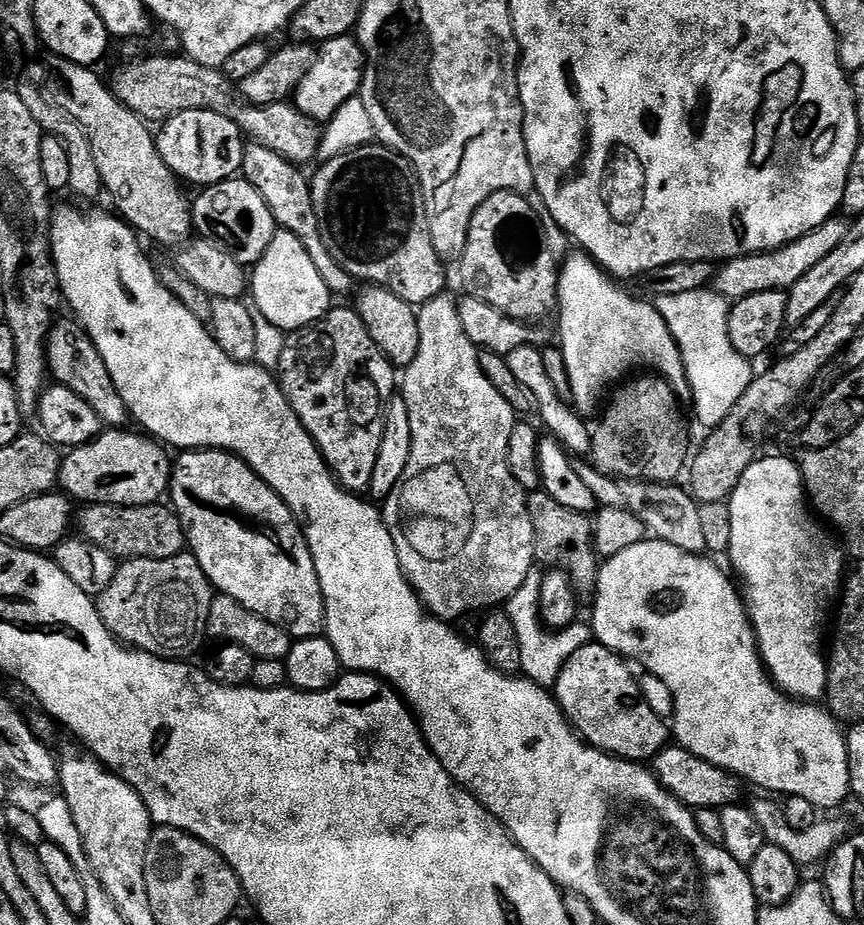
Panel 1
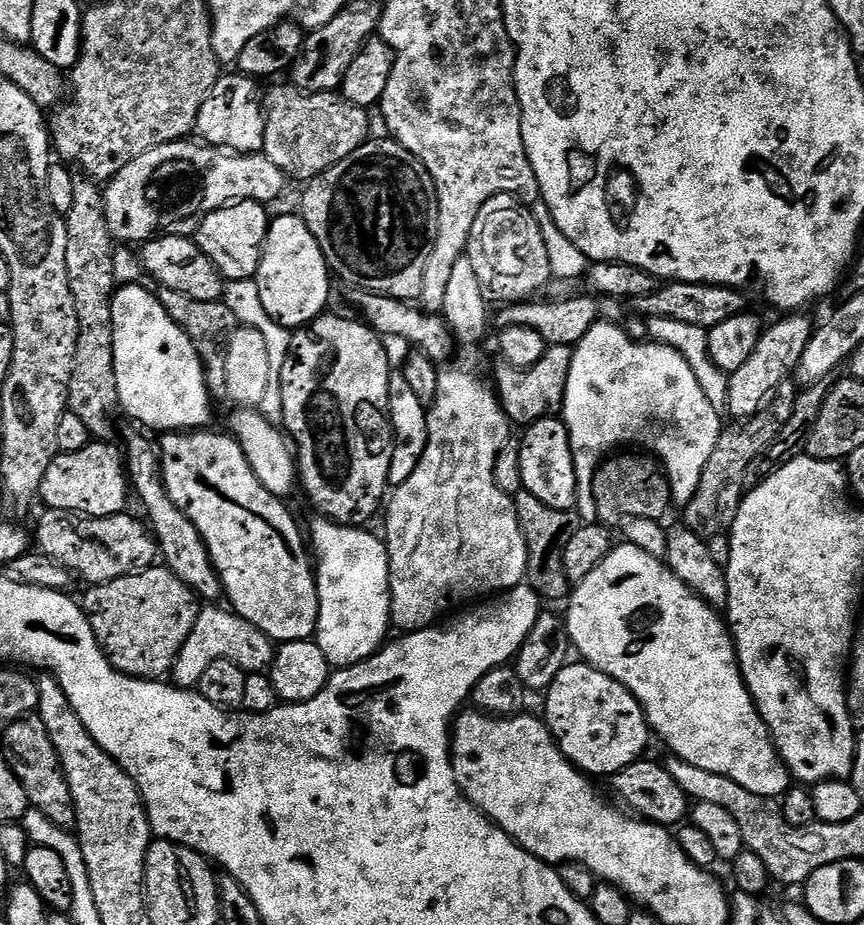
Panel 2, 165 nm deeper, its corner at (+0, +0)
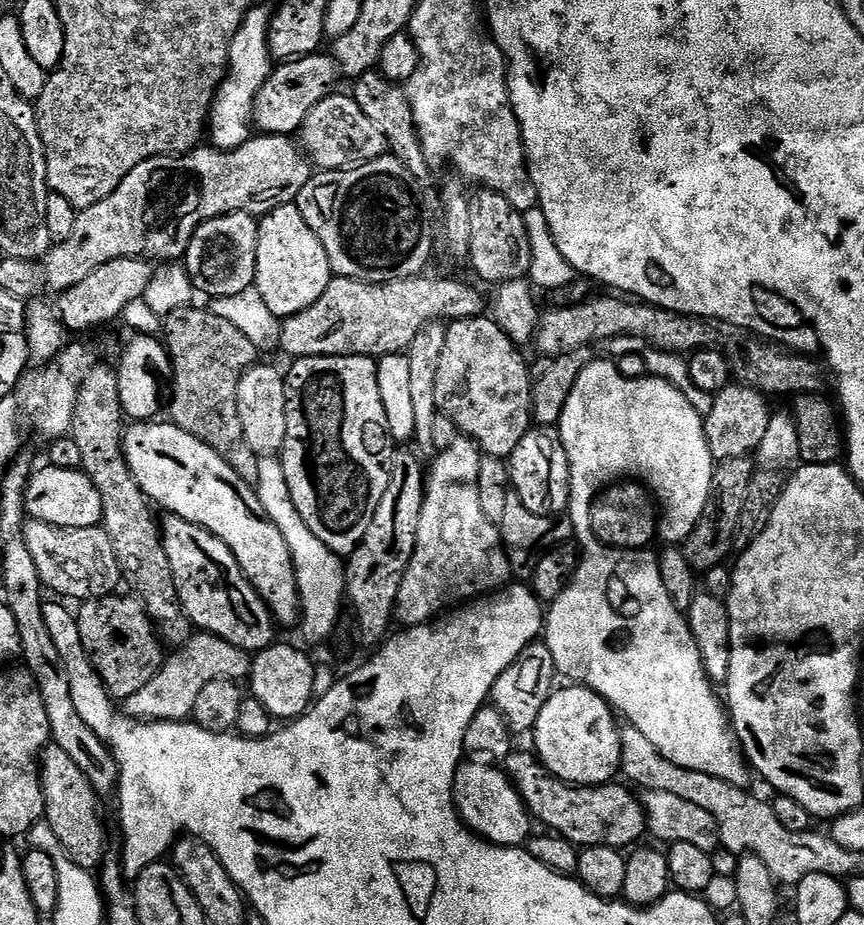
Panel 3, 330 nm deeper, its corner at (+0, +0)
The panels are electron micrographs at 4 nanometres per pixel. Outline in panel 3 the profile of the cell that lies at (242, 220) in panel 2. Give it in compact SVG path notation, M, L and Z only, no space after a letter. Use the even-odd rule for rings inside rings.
M231 212L225 216L215 216L208 220L194 234L188 247L188 253L183 256L182 264L187 269L189 278L197 293L205 292L208 298L242 294L242 290L253 287L256 283L256 255L258 254L258 220L246 212Z

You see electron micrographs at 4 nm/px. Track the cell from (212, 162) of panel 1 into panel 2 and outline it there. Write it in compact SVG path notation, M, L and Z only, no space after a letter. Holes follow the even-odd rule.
M221 75L219 82L210 90L202 110L198 110L195 135L213 148L226 148L230 152L259 153L264 146L264 110L262 92L256 89L257 81L251 76Z

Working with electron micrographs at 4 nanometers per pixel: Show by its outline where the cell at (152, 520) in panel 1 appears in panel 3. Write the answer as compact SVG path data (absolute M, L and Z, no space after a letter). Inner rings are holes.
M29 519L24 526L26 550L34 558L40 583L53 588L60 596L69 596L75 602L99 600L115 593L122 584L120 563L114 554L114 542L102 526L94 528L59 528L46 522Z

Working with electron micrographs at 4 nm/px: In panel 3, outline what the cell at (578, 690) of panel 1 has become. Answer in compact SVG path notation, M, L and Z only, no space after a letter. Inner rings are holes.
M563 686L557 687L552 693L552 697L546 702L546 706L542 706L542 714L538 714L538 722L534 729L534 737L536 736L536 745L534 745L534 751L540 758L540 763L543 764L544 769L548 771L551 776L558 777L559 780L565 780L567 784L575 784L577 786L595 786L598 784L610 784L617 779L620 772L620 759L622 758L622 746L620 745L620 729L621 725L616 724L618 721L617 713L611 708L608 703L600 697L596 692L593 692L590 688L583 686Z

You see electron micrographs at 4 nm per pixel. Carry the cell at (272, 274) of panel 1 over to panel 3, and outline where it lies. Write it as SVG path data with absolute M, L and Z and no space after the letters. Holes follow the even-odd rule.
M295 203L278 206L259 221L258 227L254 286L262 294L266 306L270 306L277 318L287 318L318 302L328 283L334 279L334 273L318 234L306 226L306 218L302 218Z

